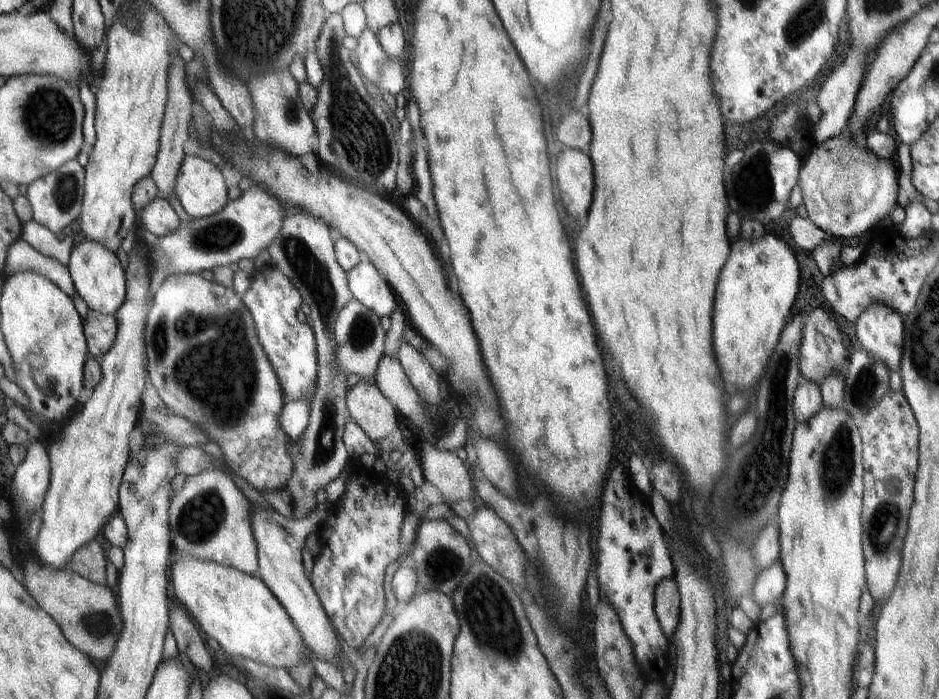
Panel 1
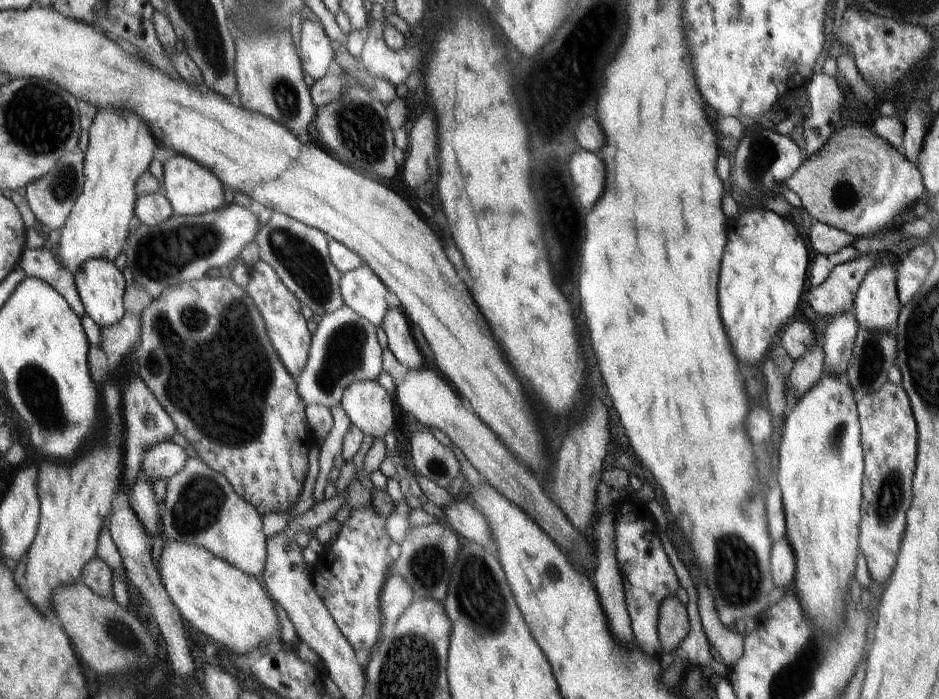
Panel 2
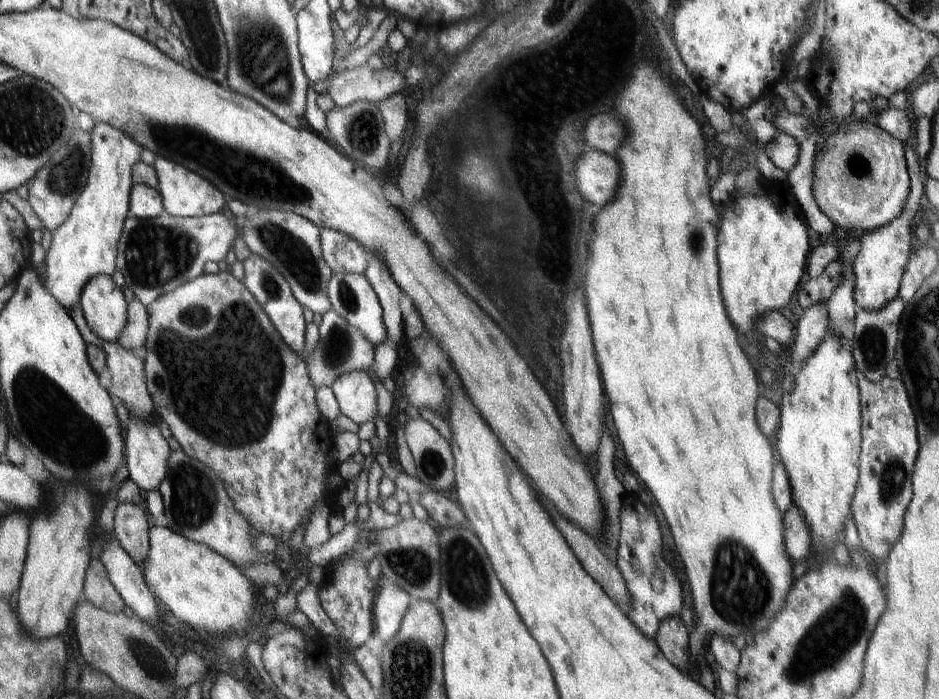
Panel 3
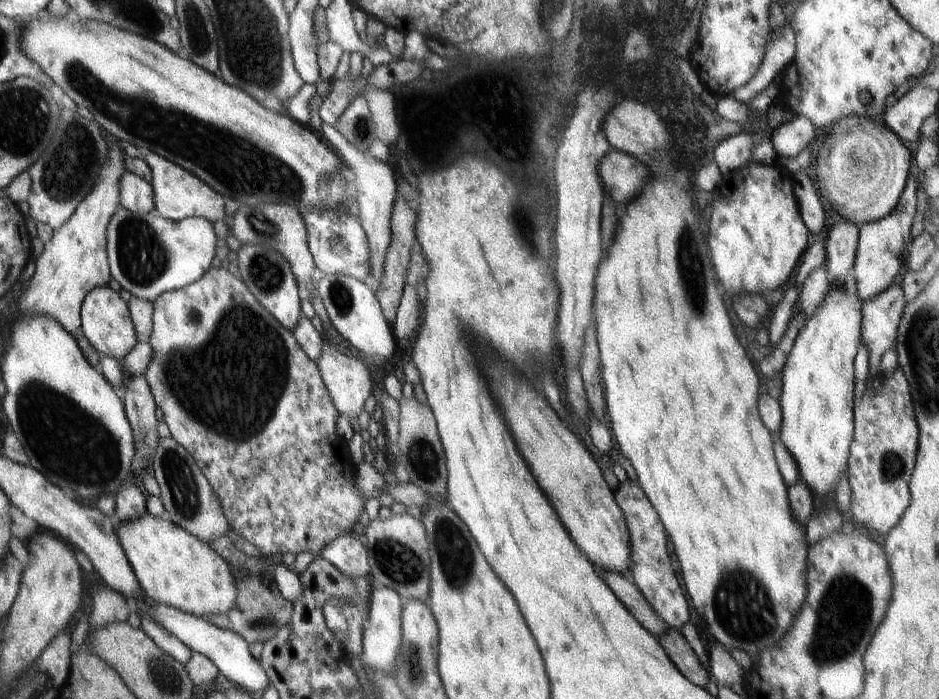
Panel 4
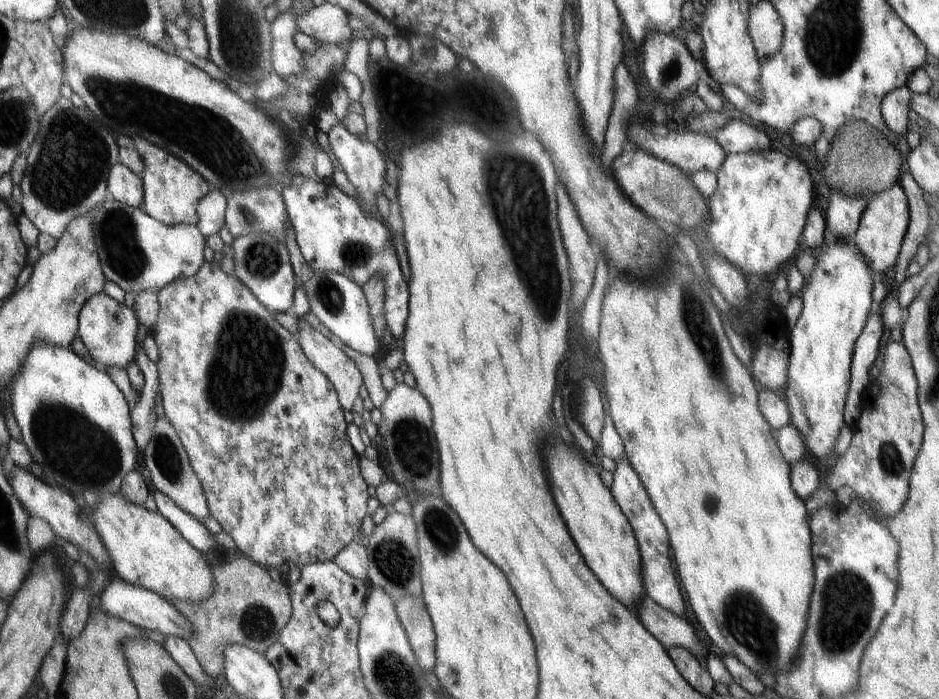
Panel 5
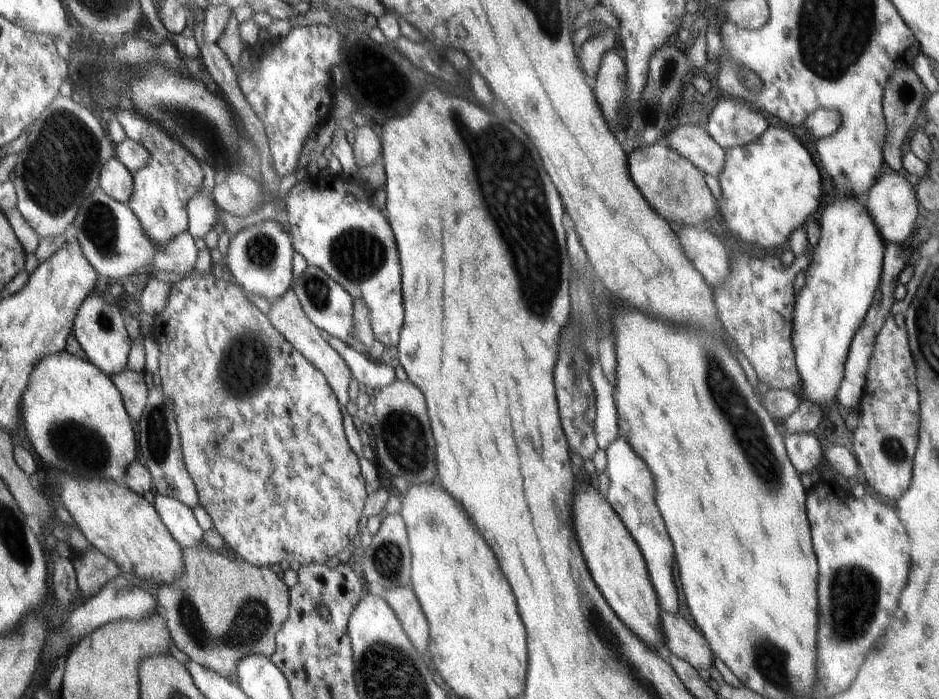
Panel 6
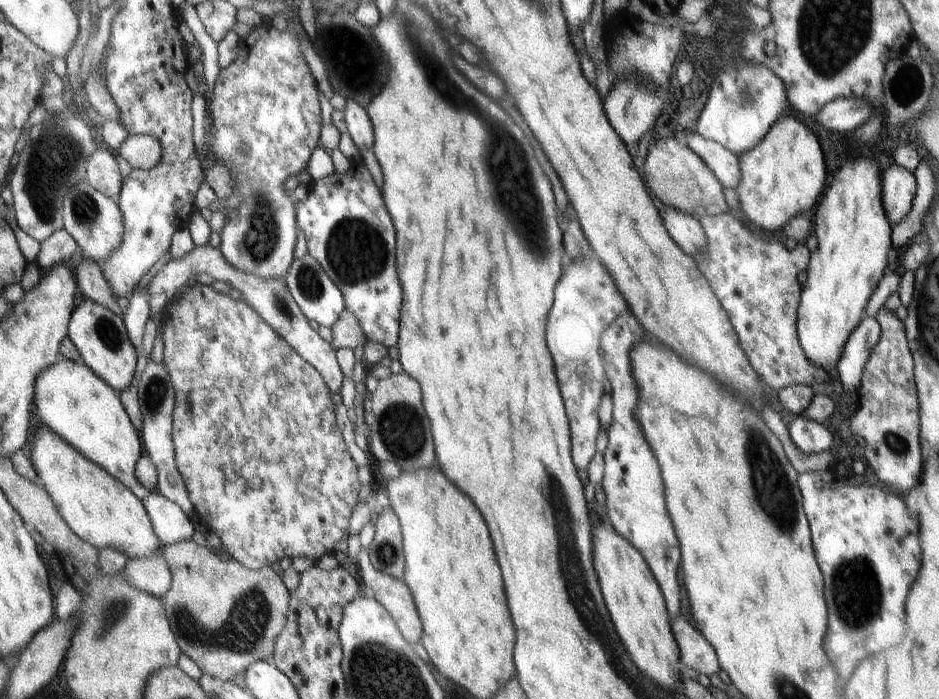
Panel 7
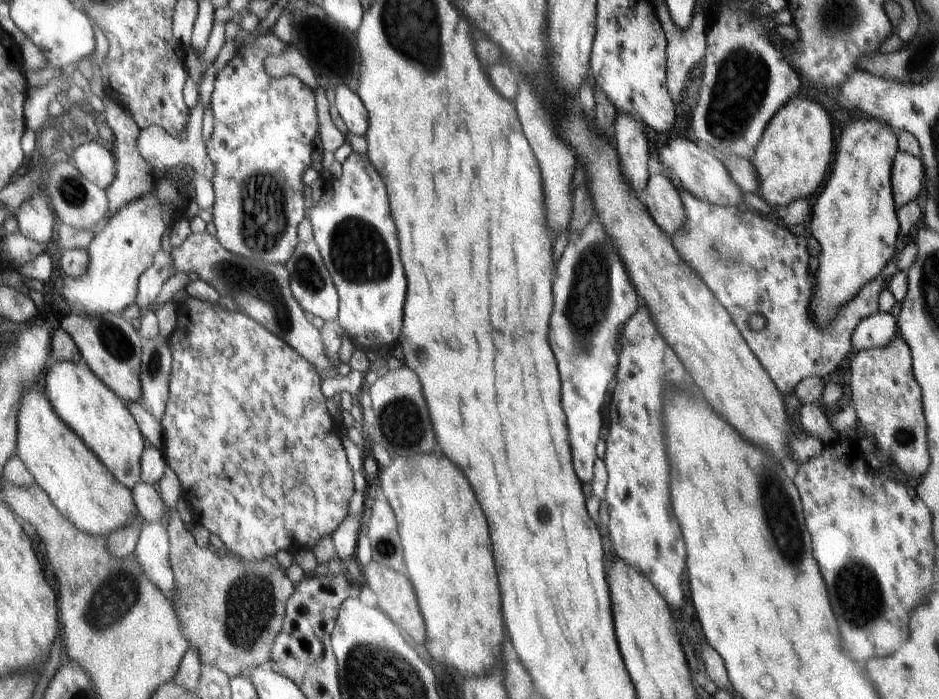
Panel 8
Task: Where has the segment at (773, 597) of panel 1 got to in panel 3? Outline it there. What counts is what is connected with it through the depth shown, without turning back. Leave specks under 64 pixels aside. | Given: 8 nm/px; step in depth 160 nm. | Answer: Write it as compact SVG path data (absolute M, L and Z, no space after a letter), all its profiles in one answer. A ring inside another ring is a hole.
M794 504L783 516L783 532L785 553L796 566L800 566L800 562L810 556L811 540L809 529Z

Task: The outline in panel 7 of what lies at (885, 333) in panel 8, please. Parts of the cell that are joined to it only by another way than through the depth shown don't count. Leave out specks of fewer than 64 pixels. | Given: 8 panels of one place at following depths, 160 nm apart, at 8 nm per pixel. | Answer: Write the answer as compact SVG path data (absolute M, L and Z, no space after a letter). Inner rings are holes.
M864 317L846 340L837 363L844 390L857 392L858 395L862 368L878 344L881 332L882 328L875 318Z

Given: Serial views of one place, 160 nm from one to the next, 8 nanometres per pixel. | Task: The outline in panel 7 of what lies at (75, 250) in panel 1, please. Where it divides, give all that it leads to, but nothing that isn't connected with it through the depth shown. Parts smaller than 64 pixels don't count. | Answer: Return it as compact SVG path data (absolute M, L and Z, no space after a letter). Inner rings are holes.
M87 299L73 310L67 332L70 341L82 356L85 366L90 368L104 383L109 384L117 393L132 384L134 374L136 374L138 355L134 344L128 338L120 316Z

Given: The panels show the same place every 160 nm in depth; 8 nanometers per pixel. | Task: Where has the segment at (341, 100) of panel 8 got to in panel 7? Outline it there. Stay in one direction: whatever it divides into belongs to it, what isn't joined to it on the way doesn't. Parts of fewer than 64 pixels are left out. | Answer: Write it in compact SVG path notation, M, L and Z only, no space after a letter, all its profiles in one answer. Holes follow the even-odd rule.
M352 98L346 100L344 112L347 132L352 137L356 148L372 148L374 145L374 128L366 110Z

